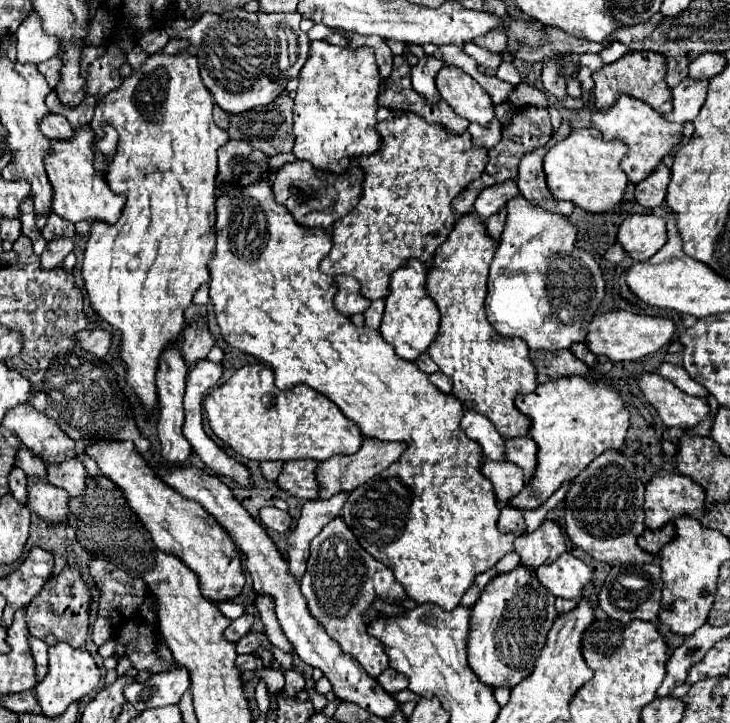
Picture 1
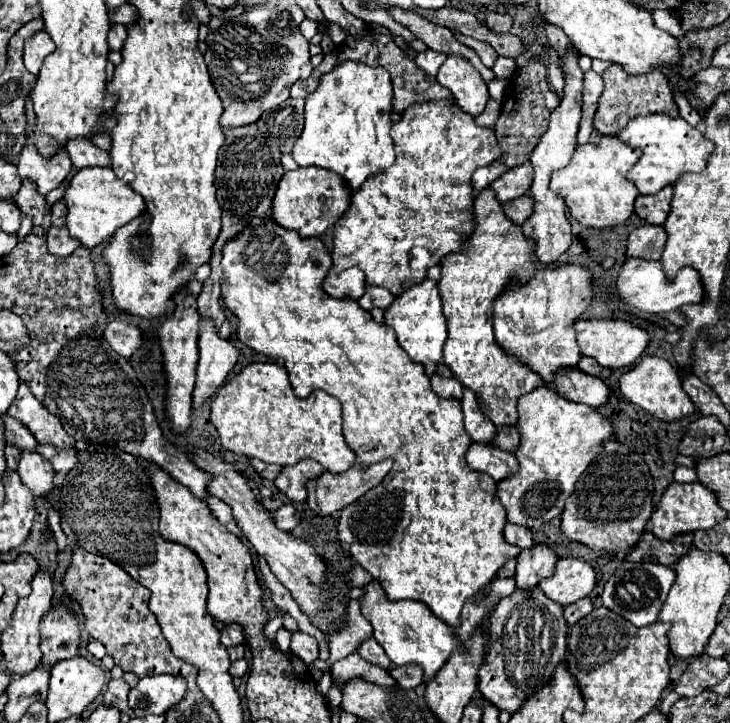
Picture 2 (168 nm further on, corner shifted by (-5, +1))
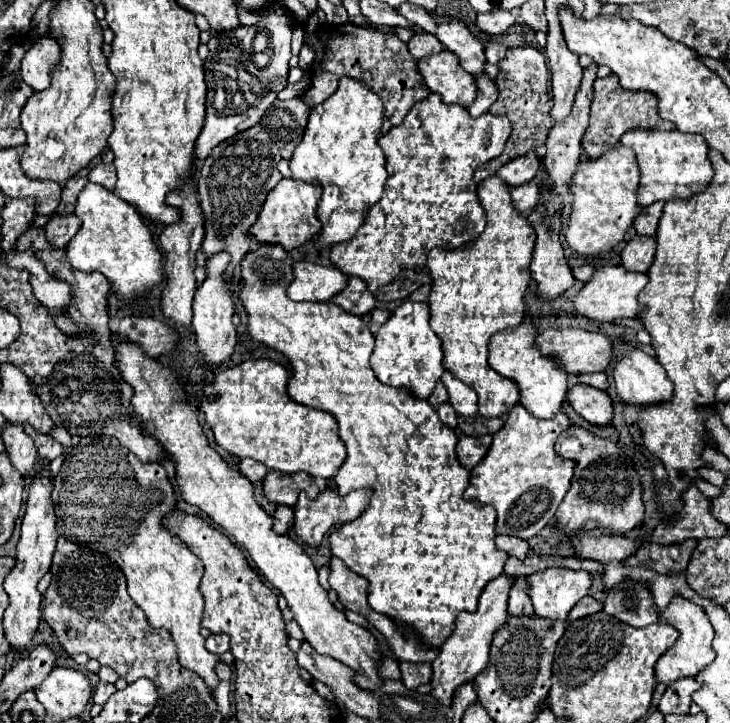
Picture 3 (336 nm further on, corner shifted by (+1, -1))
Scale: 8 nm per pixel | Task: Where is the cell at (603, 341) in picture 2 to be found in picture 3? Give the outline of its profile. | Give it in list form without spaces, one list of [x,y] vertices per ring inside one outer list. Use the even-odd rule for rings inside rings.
[[[548,328],[534,340],[536,348],[542,352],[542,356],[550,356],[556,360],[558,368],[562,368],[566,374],[586,374],[586,372],[606,372],[608,364],[612,362],[612,344],[604,334],[586,332],[582,328],[566,328],[556,330]]]

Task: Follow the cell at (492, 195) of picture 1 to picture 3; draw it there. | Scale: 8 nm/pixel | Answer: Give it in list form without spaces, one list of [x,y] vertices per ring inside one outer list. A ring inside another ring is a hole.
[[[530,150],[524,156],[518,156],[518,158],[510,160],[508,164],[504,164],[496,174],[510,188],[516,188],[516,186],[524,184],[526,180],[532,180],[536,176],[538,168],[540,168],[540,156],[536,154],[536,150]]]

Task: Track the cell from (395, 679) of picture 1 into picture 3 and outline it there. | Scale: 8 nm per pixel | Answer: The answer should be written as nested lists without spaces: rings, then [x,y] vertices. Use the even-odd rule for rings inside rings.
[[[400,662],[400,672],[406,688],[418,688],[432,680],[432,666],[428,662]]]

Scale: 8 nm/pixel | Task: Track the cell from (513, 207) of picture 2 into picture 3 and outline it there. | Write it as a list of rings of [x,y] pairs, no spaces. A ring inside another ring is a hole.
[[[540,174],[530,182],[520,184],[518,188],[512,188],[512,200],[520,212],[532,210],[540,200]]]

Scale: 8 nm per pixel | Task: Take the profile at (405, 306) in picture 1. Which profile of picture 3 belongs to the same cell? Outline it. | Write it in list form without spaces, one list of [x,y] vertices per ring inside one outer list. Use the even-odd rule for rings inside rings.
[[[410,300],[404,302],[400,308],[394,310],[388,322],[380,326],[376,334],[376,348],[370,358],[372,370],[376,372],[376,378],[382,384],[404,388],[418,400],[426,400],[432,394],[436,382],[440,380],[444,372],[442,344],[438,336],[432,332],[428,318],[430,318],[428,304],[410,302]]]

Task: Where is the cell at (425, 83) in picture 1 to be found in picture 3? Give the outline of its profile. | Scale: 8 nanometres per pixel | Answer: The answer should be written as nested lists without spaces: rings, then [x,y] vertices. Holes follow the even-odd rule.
[[[422,32],[422,34],[414,34],[414,36],[410,38],[408,50],[410,50],[410,54],[412,54],[416,60],[420,60],[420,58],[424,58],[424,56],[438,54],[438,52],[442,50],[442,44],[438,44],[438,40],[436,40],[434,36]]]

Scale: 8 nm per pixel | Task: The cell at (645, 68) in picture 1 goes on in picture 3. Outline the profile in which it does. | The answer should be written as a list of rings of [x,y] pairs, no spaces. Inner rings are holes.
[[[614,74],[606,78],[594,80],[594,92],[592,92],[592,104],[590,104],[590,126],[586,134],[582,136],[582,148],[590,160],[600,158],[606,150],[614,148],[622,134],[644,128],[644,130],[674,130],[674,124],[662,120],[656,112],[654,96],[646,96],[646,92],[626,92],[618,86],[618,78]]]

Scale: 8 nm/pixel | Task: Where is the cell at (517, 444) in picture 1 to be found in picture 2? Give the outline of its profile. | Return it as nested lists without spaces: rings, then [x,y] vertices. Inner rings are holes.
[[[506,426],[506,428],[500,428],[500,434],[496,434],[496,442],[492,442],[496,448],[500,450],[508,450],[508,452],[516,452],[518,444],[520,444],[520,434],[514,426]]]

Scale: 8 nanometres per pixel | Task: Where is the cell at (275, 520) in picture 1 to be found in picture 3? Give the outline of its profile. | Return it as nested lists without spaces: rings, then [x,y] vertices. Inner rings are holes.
[[[278,506],[274,514],[274,532],[276,534],[286,534],[294,524],[294,512],[290,506]]]

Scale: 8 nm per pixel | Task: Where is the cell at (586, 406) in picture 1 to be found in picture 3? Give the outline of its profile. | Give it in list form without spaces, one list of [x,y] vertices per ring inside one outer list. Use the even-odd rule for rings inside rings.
[[[516,404],[508,412],[504,426],[494,434],[494,442],[492,442],[488,454],[470,472],[470,484],[464,492],[466,500],[492,504],[496,508],[496,532],[498,534],[528,540],[528,538],[536,536],[546,524],[552,522],[562,498],[566,496],[566,492],[570,488],[570,480],[572,480],[572,472],[574,472],[574,462],[562,460],[554,452],[554,442],[560,436],[560,432],[564,432],[566,428],[570,428],[570,420],[564,412],[560,412],[560,416],[554,416],[550,420],[538,420],[538,418],[530,416],[526,412],[526,408],[520,408],[520,404]]]

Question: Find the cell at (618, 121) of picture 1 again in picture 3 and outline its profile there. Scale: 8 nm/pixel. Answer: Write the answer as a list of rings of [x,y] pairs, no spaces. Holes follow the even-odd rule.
[[[634,130],[626,132],[620,140],[622,146],[632,148],[640,166],[640,188],[638,188],[638,204],[650,206],[658,200],[688,200],[694,194],[706,190],[710,184],[714,170],[708,160],[708,144],[702,140],[700,134],[682,134],[678,130],[672,132],[646,132]]]

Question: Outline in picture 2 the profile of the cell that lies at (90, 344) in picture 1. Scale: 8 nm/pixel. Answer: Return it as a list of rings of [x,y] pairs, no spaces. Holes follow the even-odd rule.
[[[114,320],[106,326],[104,340],[110,344],[114,352],[118,352],[124,358],[130,358],[142,344],[142,332],[132,324]]]

